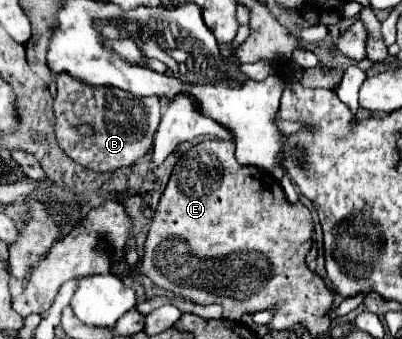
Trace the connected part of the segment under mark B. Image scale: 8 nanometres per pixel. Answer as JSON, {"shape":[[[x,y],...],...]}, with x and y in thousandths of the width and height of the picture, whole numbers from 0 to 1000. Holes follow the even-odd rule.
{"shape":[[[152,215],[142,227],[142,286],[132,316],[147,428],[177,469],[236,504],[316,493],[366,457],[381,434],[381,404],[400,357],[391,286],[331,286],[331,274],[306,274],[306,263],[271,257],[221,263],[216,251],[201,251],[201,239],[182,239],[172,215]],[[197,369],[221,369],[231,381],[226,404],[201,404]]]}

